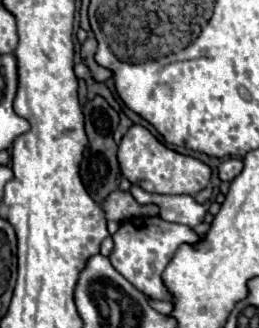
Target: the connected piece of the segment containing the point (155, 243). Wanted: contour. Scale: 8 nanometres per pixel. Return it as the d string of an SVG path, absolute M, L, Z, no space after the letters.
M159 216L133 218L133 220L127 220L119 228L117 234L113 234L115 248L113 248L113 254L111 254L109 260L143 294L147 294L155 300L167 300L167 290L161 282L161 272L165 270L165 266L173 258L175 250L183 242L191 242L193 238L195 238L195 232L189 226L171 224L171 222L165 222Z

